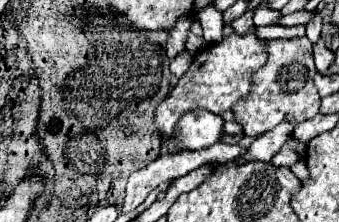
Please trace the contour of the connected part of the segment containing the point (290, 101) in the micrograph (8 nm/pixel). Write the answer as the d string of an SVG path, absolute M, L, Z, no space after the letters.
M307 37L275 39L267 49L269 49L269 59L263 65L263 69L259 69L253 75L251 93L233 107L237 123L243 125L245 135L253 135L253 137L271 131L283 121L291 125L299 125L315 117L321 107L321 97L313 83L313 75L315 75L313 53L311 53L313 43Z

